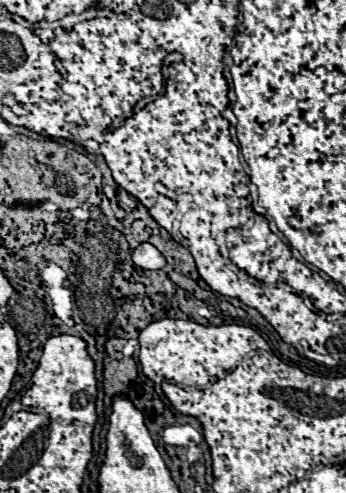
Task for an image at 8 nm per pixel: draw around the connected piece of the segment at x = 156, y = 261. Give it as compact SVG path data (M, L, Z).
M149 242L145 244L139 244L133 252L131 252L131 258L135 262L135 266L139 268L145 268L145 270L161 270L165 268L165 256Z

